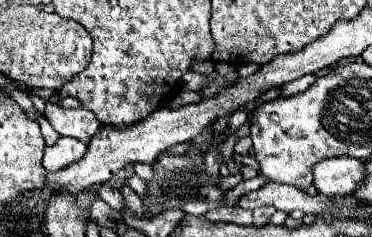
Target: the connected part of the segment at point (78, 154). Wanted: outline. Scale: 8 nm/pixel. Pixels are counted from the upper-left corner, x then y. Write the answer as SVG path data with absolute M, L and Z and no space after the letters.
M61 137L53 147L45 147L45 155L43 155L43 167L45 171L59 171L71 163L75 163L75 159L81 159L85 155L87 145L79 139L71 139L71 137Z

